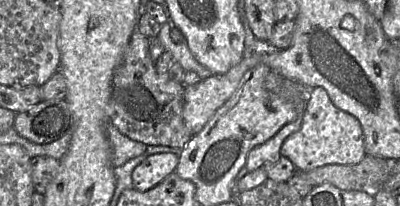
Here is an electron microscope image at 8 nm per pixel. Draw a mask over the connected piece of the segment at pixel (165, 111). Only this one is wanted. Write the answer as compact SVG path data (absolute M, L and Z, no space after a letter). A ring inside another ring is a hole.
M136 28L124 52L123 58L115 69L112 79L110 100L106 108L109 124L128 138L145 145L162 145L183 149L190 141L191 133L183 120L184 85L170 78L168 72L159 73L150 56L150 41Z

